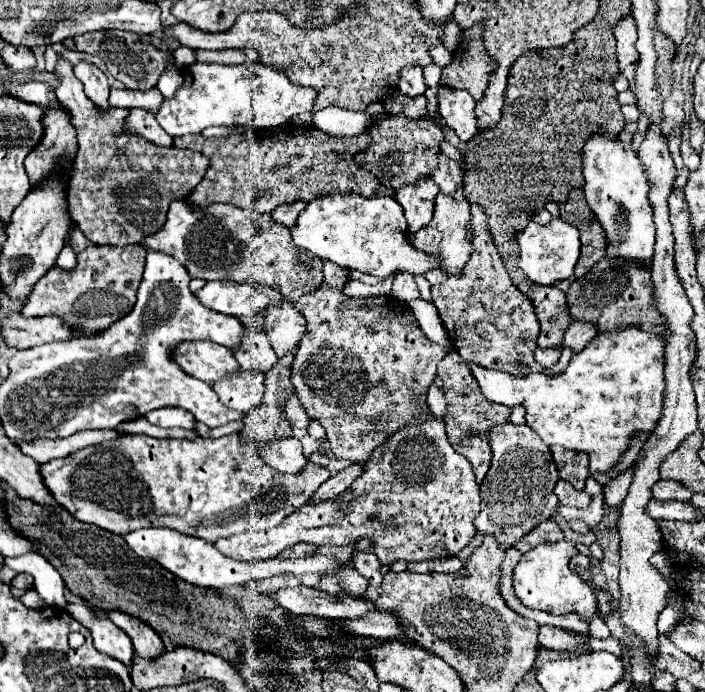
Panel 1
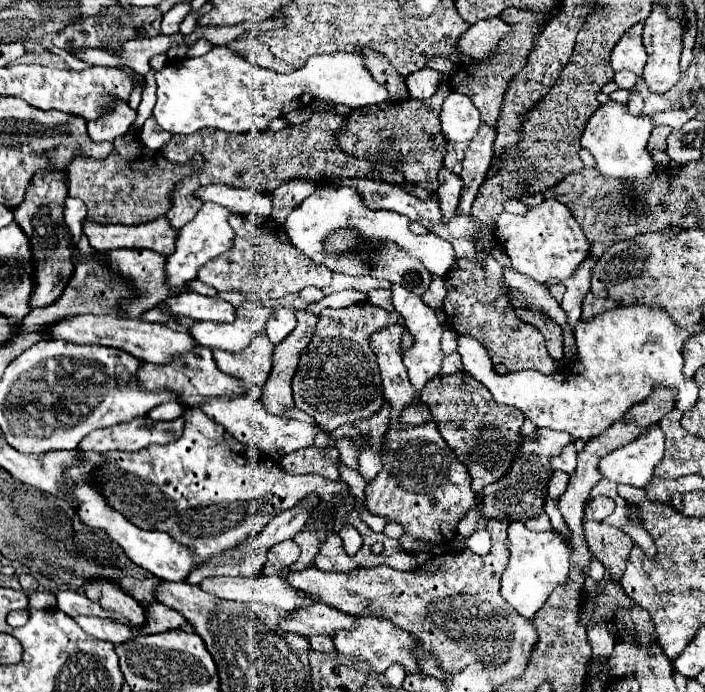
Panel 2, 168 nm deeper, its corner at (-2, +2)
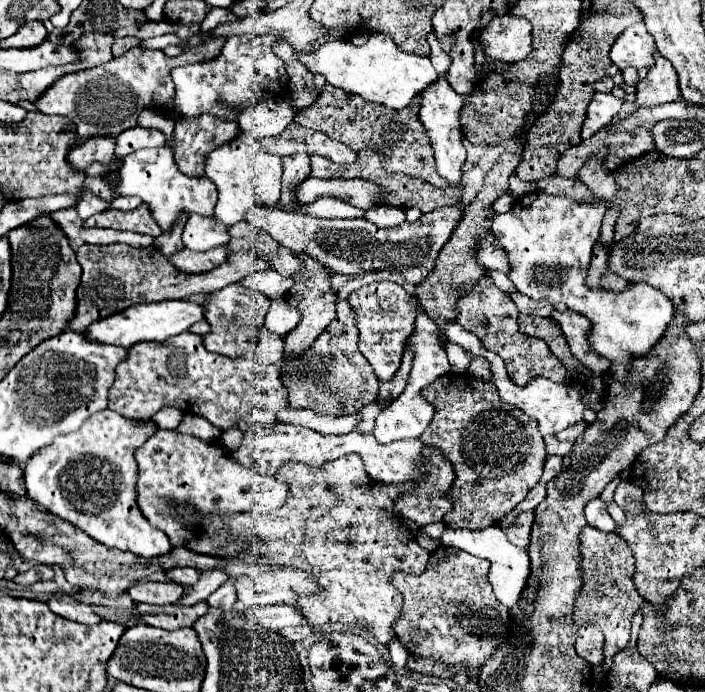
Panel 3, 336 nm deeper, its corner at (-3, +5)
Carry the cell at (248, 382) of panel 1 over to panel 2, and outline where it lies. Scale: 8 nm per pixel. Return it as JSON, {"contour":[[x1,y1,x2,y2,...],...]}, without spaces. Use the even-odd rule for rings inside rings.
{"contour":[[260,333,242,353,226,353,222,349,214,349,212,353,218,369,262,387,270,375,272,351,274,345,270,345,268,337]]}

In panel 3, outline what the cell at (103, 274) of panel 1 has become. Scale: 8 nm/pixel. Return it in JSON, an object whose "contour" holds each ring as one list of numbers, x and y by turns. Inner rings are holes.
{"contour":[[183,248,175,254,171,254,167,260,171,266,175,266,177,270,181,270,185,274,205,274,227,260,227,248,209,250,209,254,195,254,195,252]]}

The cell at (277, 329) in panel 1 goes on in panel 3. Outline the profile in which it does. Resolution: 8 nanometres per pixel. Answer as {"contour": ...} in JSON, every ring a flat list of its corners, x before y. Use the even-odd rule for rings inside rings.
{"contour":[[279,298,279,300,271,302,271,308,265,316,265,326,267,326,267,330,271,330,275,334,285,336,299,324,299,320,301,320,299,310,289,306,289,302,285,298]]}

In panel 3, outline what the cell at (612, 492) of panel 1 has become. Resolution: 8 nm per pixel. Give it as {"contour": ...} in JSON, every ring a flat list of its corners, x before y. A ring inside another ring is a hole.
{"contour":[[595,498,591,502,587,502,585,506,585,518,593,528,605,530,605,532,613,532,615,530,615,522,607,512,607,506,601,498]]}

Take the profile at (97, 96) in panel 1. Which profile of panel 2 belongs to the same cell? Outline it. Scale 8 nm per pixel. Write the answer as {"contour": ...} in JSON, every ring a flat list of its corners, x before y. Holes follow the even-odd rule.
{"contour":[[118,101,118,105,114,105,108,115,102,115,98,121,88,123,88,135,92,141,114,141,128,131,134,119,136,113,130,109,130,105]]}

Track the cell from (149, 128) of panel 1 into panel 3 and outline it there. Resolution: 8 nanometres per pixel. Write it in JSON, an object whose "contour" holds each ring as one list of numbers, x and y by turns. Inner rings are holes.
{"contour":[[131,128,125,130,123,134,117,136,117,146,115,146,115,154,117,156,127,156,129,152,141,150,141,148,159,148,165,146,165,134,161,130,151,130,151,128]]}

